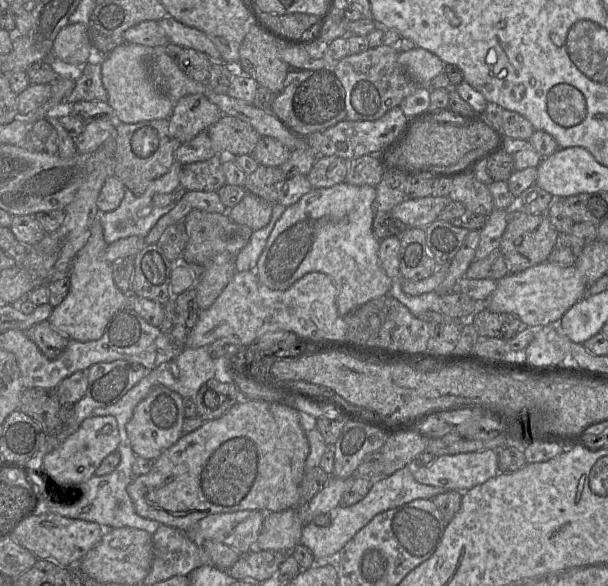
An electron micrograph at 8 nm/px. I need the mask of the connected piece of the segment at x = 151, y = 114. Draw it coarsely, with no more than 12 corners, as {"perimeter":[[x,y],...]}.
{"perimeter":[[123,43],[101,60],[116,120],[168,119],[149,61],[164,46]]}

